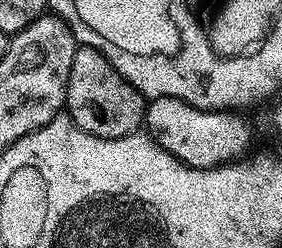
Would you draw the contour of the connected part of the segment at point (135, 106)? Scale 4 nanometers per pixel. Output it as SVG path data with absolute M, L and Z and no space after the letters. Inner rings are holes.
M78 47L72 58L72 74L68 78L64 108L80 130L109 140L131 137L143 127L147 103L146 97L116 71L112 62L100 54L100 50Z

